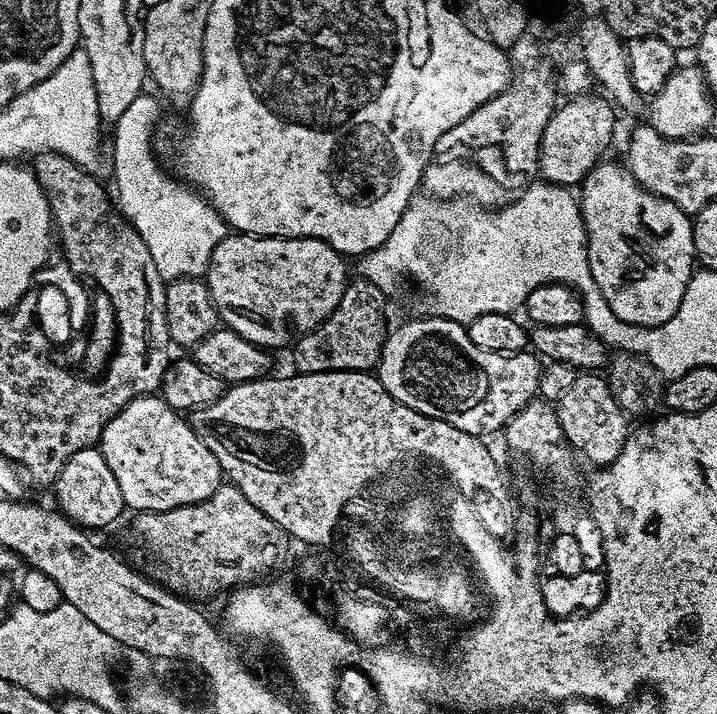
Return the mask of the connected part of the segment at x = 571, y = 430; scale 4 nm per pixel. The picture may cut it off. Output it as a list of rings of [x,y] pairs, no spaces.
[[[578,374],[574,386],[562,394],[555,405],[556,417],[562,426],[562,434],[569,445],[576,448],[592,463],[592,466],[603,466],[614,462],[630,435],[629,417],[620,408],[619,402],[608,386],[608,381],[600,374]]]

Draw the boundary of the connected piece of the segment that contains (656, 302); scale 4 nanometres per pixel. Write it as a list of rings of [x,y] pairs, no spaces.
[[[607,160],[590,169],[578,192],[580,212],[588,232],[590,274],[594,274],[594,282],[598,282],[598,290],[602,290],[602,298],[606,298],[610,310],[614,310],[622,322],[653,328],[674,318],[682,294],[686,294],[686,286],[692,281],[696,264],[692,220],[689,213],[674,206],[665,196],[656,196],[643,188],[623,163]]]

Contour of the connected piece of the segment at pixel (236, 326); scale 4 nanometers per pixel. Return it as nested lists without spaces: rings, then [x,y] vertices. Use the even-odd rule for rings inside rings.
[[[228,234],[218,242],[209,259],[206,273],[208,296],[216,307],[219,323],[246,338],[259,348],[273,350],[314,330],[338,306],[348,285],[345,259],[326,242],[309,236],[249,236]]]

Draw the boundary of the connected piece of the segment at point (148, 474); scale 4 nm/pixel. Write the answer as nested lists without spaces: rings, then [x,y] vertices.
[[[156,394],[139,396],[126,405],[102,430],[98,447],[133,513],[197,504],[208,500],[222,483],[218,458],[206,450],[191,423]]]

